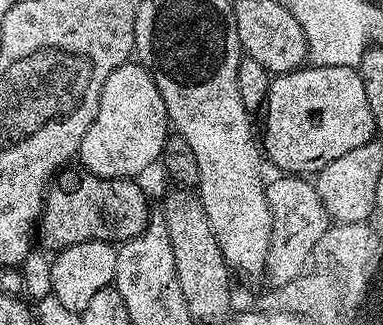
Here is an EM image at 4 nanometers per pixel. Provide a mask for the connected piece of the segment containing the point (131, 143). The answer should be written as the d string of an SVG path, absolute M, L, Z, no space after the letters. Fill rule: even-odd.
M129 59L110 71L110 79L106 79L98 99L98 115L94 115L94 123L90 123L80 144L78 161L87 172L99 177L136 179L161 160L169 136L170 122L162 91L158 91L148 69Z

